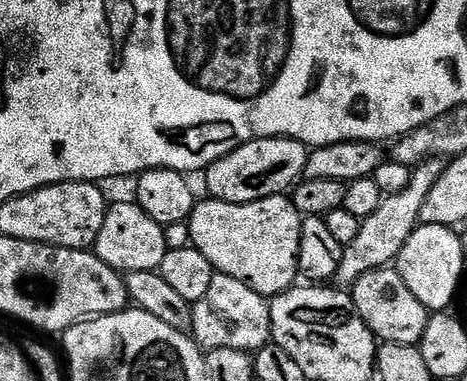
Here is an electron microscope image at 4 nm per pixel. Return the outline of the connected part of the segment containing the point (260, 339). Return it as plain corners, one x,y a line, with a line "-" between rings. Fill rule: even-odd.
226,276
212,277
209,292
197,303
194,303
195,319
191,326
195,329
195,338
207,350
251,350
261,351
269,346
271,336
271,308
268,299
258,294
246,282

